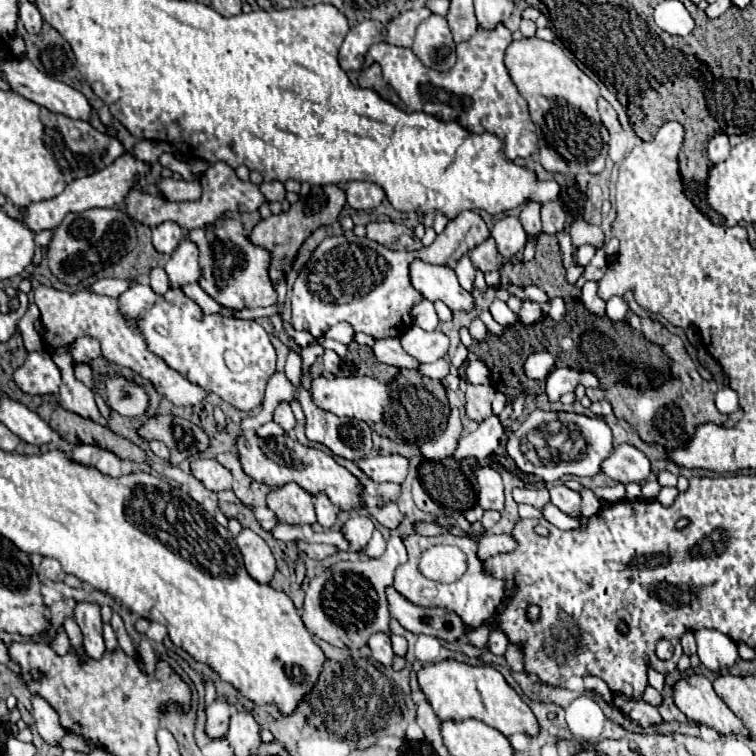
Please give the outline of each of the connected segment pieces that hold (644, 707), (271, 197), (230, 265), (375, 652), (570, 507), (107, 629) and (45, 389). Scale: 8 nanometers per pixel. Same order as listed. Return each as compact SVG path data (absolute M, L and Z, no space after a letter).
M614 695L614 703L618 707L622 707L624 711L630 713L630 717L640 725L640 727L652 727L652 725L660 725L664 723L664 719L660 717L658 709L644 703L644 701L632 701L632 699L626 699L626 697L618 697Z
M270 181L270 183L262 183L260 185L260 191L264 193L264 197L268 199L268 201L284 201L286 199L286 189L284 189L284 185L280 183L280 181Z
M218 219L208 227L188 231L188 239L196 243L200 251L202 275L198 283L220 305L226 305L230 309L242 309L242 307L270 307L276 303L276 289L268 277L270 253L262 247L254 247L248 241L248 237L244 237L244 227L240 221Z
M374 633L368 641L368 647L372 651L372 657L380 661L384 667L392 667L394 663L394 651L390 645L390 637L386 633Z
M554 485L554 487L550 487L550 499L552 499L552 503L562 513L566 513L570 517L578 517L580 515L582 497L580 497L580 493L568 489L566 485Z
M110 623L103 624L103 638L104 638L106 649L108 651L114 651L118 646L118 642Z
M28 353L24 365L14 373L16 385L30 395L58 395L60 369L48 353Z

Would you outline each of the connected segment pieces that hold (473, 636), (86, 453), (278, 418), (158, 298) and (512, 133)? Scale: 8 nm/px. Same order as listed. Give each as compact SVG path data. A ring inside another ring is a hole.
M494 617L490 621L486 621L482 627L470 631L466 637L468 637L468 643L478 647L478 649L486 649L486 643L488 643L488 635L490 635L490 623L494 623Z
M76 445L70 459L74 463L84 463L86 467L94 467L102 475L108 475L108 477L122 475L122 471L120 471L122 461L114 453L110 453L102 447L96 447L96 445Z
M280 403L280 405L276 407L276 411L274 411L274 421L276 421L286 433L294 429L296 417L294 417L294 413L292 413L292 409L290 409L288 403Z
M138 281L118 297L118 311L128 321L136 321L148 349L190 383L216 393L240 411L252 411L262 405L264 387L276 369L276 353L268 333L256 321L204 315L182 289L170 287L166 295L156 295L150 285ZM156 325L160 331L156 331Z
M498 25L496 29L478 29L470 41L456 47L458 61L446 71L438 73L422 65L422 61L408 47L396 47L390 43L376 43L365 57L365 67L376 61L382 67L382 77L398 93L406 111L424 111L442 121L458 121L472 133L496 133L504 141L506 159L530 157L538 149L536 127L528 115L528 105L512 83L504 65L504 53L512 43L512 33Z

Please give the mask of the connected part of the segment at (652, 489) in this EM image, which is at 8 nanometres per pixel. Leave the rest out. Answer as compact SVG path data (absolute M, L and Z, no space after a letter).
M646 481L646 483L642 485L642 493L640 493L638 499L654 501L654 499L658 497L658 493L660 493L660 485L658 485L658 481Z

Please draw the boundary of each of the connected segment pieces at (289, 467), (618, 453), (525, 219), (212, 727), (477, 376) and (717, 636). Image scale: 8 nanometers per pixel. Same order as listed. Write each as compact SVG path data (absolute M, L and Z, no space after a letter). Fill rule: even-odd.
M288 435L284 437L270 437L270 439L260 439L260 437L240 437L236 441L238 451L240 451L240 463L244 471L256 479L258 483L270 485L270 487L282 487L286 483L298 483L304 491L310 495L324 493L340 511L356 511L362 507L362 493L364 487L360 481L342 465L338 465L330 455L326 455L320 449L306 447Z
M632 445L614 447L612 455L602 463L602 471L616 483L640 483L650 475L648 457Z
M526 203L520 211L520 223L528 235L528 239L538 239L538 235L542 233L542 225L540 225L540 205L538 203Z
M216 699L206 709L206 729L204 729L204 733L210 739L222 739L228 731L228 723L230 723L230 705L224 699Z
M474 361L474 363L468 363L468 381L470 383L480 383L480 385L488 385L490 383L490 371L488 371L488 367L482 363L482 361Z
M700 629L694 633L698 643L698 657L700 663L710 671L730 669L738 661L738 647L732 639L728 639L720 631Z

